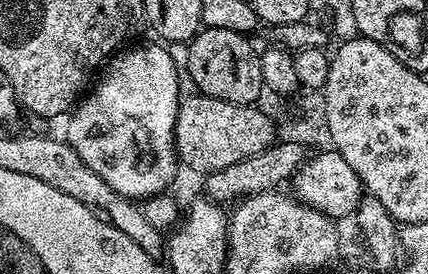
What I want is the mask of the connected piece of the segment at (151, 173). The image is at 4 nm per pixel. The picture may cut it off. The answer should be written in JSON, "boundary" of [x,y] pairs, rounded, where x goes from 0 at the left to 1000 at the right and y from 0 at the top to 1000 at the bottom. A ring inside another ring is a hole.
{"boundary":[[[357,157],[332,161],[325,175],[297,172],[255,208],[245,237],[248,266],[227,281],[229,310],[224,292],[217,318],[189,354],[180,391],[161,412],[164,442],[150,485],[154,522],[173,536],[178,562],[196,577],[208,613],[224,620],[224,635],[234,635],[234,650],[243,650],[243,664],[252,664],[252,679],[262,679],[276,708],[290,708],[315,737],[381,712],[421,617],[416,540],[407,526],[421,376],[411,226],[402,219],[395,172]]]}

